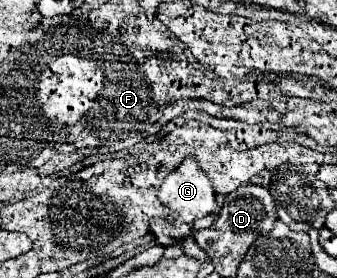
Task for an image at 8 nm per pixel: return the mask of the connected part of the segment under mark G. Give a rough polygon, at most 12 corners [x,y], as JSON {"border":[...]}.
{"border":[[187,157],[157,197],[169,217],[151,219],[155,241],[171,247],[193,221],[217,209],[211,181]]}

